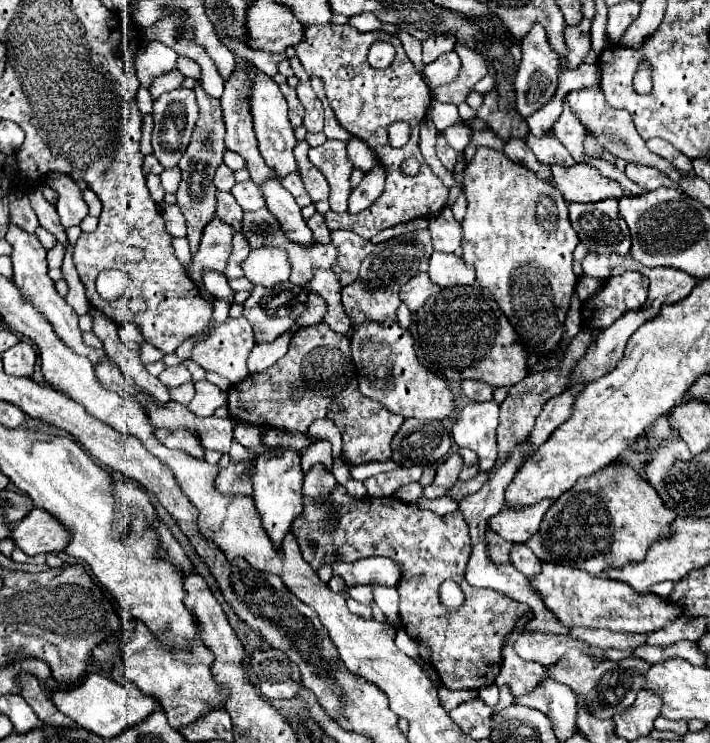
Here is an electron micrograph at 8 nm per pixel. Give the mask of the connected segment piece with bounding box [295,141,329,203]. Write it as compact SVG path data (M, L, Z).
M299 141L295 145L295 159L297 159L297 165L299 165L299 175L305 183L305 189L307 193L311 195L313 203L315 201L325 201L329 199L329 185L327 185L327 179L323 177L323 173L319 173L311 161L307 159L307 151L309 151L309 145L305 141Z

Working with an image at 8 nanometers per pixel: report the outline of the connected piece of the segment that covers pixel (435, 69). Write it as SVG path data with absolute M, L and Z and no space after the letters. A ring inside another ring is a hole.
M451 51L451 53L445 53L443 57L435 59L431 65L425 65L423 77L425 77L427 85L431 89L435 89L435 85L447 85L447 83L455 81L459 77L459 69L461 69L459 55L455 51Z

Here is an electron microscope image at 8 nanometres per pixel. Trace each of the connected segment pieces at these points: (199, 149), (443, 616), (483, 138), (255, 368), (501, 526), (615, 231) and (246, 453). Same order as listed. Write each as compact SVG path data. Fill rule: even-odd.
M201 85L195 87L195 95L197 95L197 105L199 105L199 121L195 127L195 133L191 137L191 145L187 147L187 151L183 153L181 161L179 161L179 169L181 169L181 183L177 189L177 205L181 209L181 213L187 219L187 241L191 247L191 253L195 255L199 249L199 241L201 241L201 233L207 225L207 221L211 221L215 217L215 209L217 209L217 187L213 185L213 173L215 169L223 163L223 153L225 153L225 143L223 143L223 135L225 135L225 125L223 125L223 115L219 109L219 101L215 101L213 97L207 97L201 89Z
M335 485L329 497L303 499L303 513L293 521L291 531L313 571L325 563L353 563L371 555L393 559L401 569L397 589L401 597L401 623L411 637L431 647L431 665L441 683L451 691L491 685L499 675L503 637L521 617L531 613L529 605L513 601L495 589L467 585L463 573L467 557L471 557L471 537L461 511L441 517L395 497L357 499L343 485ZM445 579L453 579L465 593L465 601L457 609L443 605L439 599L439 587Z
M471 127L471 141L469 141L469 145L465 147L465 157L467 157L467 161L473 157L473 153L477 151L477 147L481 147L481 145L485 145L485 147L491 147L491 149L503 149L503 141L499 139L499 137L495 137L495 131L493 129L489 129L489 127L485 127L485 129L475 129L475 127Z
M295 325L289 331L285 331L281 337L277 337L273 343L257 343L253 347L253 351L249 353L249 359L247 359L249 371L261 373L263 369L271 367L277 359L281 359L287 353L287 345L291 341L291 335L295 333L293 329L295 329Z
M543 499L529 507L501 509L501 513L489 519L489 527L511 543L523 543L539 531L541 519L553 503L553 499Z
M603 199L597 203L571 203L569 219L579 239L587 243L589 251L627 255L631 249L631 233L617 209L617 199Z
M233 441L231 449L229 449L229 457L231 457L231 461L243 461L243 459L255 459L255 453L251 449L245 449L241 443Z

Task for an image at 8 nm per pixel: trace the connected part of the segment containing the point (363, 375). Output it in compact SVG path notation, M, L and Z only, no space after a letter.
M351 309L349 315L351 321L355 321L351 331L351 355L357 367L359 389L367 397L387 405L387 409L403 415L405 419L415 417L431 421L431 419L453 417L455 405L449 381L431 373L417 361L413 349L413 337L407 329L401 329L393 319L371 321L359 309Z

